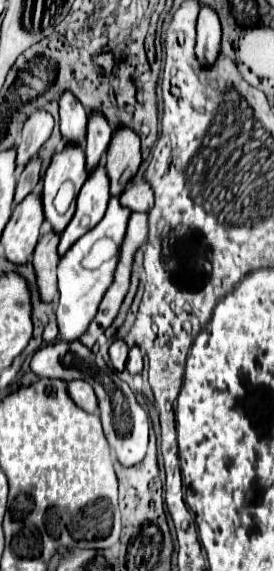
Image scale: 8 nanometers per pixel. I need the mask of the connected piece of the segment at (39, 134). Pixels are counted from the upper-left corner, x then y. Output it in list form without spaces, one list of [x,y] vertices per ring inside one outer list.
[[[35,111],[23,125],[23,135],[17,147],[17,175],[33,155],[43,147],[53,129],[53,117],[47,111]]]

